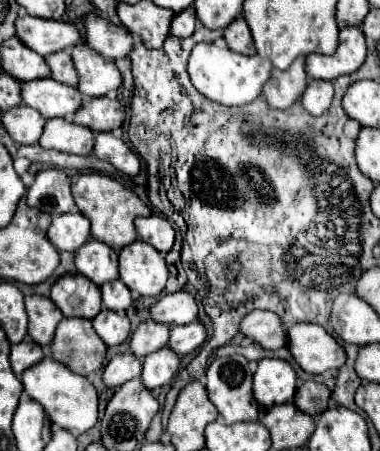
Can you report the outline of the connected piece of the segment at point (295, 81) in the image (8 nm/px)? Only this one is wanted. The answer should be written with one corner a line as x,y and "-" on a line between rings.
297,57
293,65
285,71
273,69
271,79
263,87
263,95
273,109
287,109
291,107
307,87
307,73
305,73
305,57

